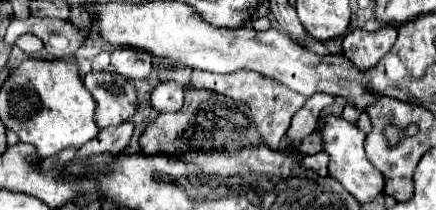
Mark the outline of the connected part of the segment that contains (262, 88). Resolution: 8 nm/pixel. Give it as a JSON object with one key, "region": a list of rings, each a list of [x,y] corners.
{"region":[[[194,70],[192,76],[190,76],[190,84],[194,88],[206,88],[210,92],[216,92],[216,94],[222,94],[222,96],[230,96],[232,100],[244,102],[252,110],[254,124],[258,126],[258,132],[260,132],[264,144],[268,144],[272,148],[276,148],[282,142],[282,138],[288,132],[292,116],[306,102],[306,96],[286,88],[284,84],[278,84],[276,80],[270,80],[270,78],[266,78],[266,76],[258,74],[258,72],[250,72],[250,70],[236,70],[232,74],[212,74],[212,72]]]}

